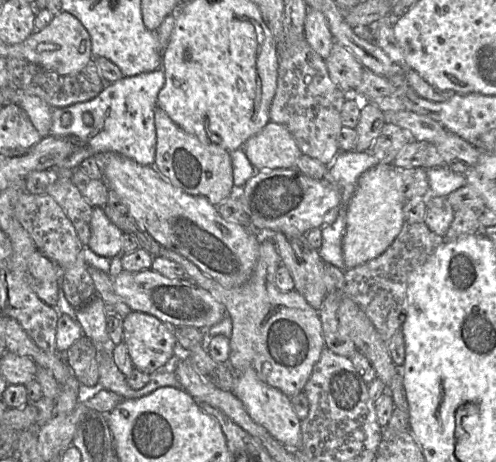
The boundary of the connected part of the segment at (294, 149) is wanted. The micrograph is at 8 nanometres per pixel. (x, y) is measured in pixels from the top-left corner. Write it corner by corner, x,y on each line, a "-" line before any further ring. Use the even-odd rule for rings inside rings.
268,122
243,145
249,161
256,170
295,167
301,156
293,135
283,125

